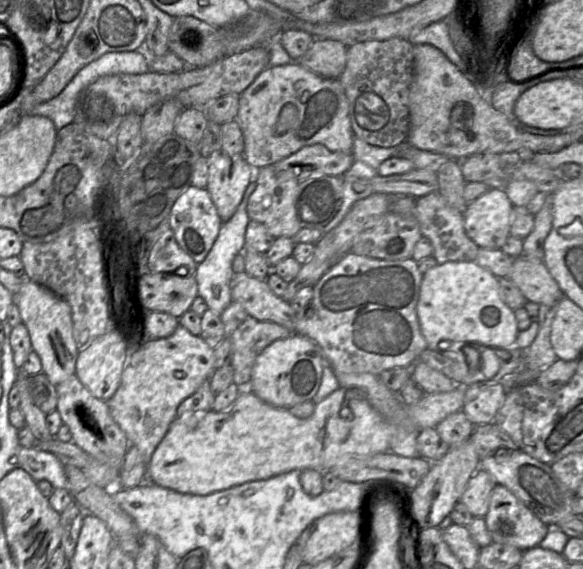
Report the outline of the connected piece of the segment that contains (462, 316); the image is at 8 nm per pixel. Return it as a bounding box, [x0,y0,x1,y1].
[416,261,520,350]

